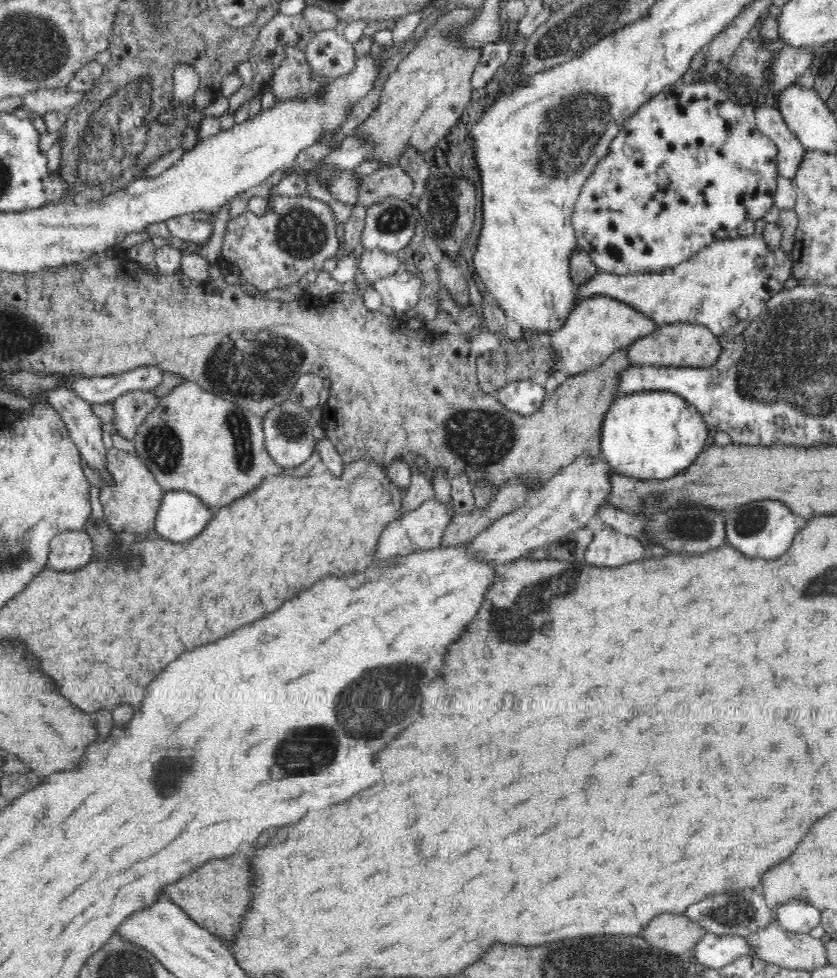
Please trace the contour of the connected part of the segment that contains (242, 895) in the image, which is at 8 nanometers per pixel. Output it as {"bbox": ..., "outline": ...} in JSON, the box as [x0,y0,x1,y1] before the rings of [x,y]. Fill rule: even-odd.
{"bbox":[163,853,252,946],"outline":[[[236,853],[227,857],[212,858],[206,864],[199,866],[190,874],[187,873],[180,880],[164,888],[163,897],[182,907],[189,918],[193,918],[201,928],[208,929],[212,934],[222,939],[228,946],[234,946],[240,938],[240,924],[252,910],[252,873],[251,862],[248,854]]]}

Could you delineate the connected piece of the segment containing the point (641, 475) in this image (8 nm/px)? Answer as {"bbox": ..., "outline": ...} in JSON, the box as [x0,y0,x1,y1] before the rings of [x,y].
{"bbox":[601,390,709,479],"outline":[[[647,390],[616,397],[602,426],[601,452],[613,472],[639,479],[672,478],[684,472],[706,448],[709,426],[684,397],[672,391]]]}

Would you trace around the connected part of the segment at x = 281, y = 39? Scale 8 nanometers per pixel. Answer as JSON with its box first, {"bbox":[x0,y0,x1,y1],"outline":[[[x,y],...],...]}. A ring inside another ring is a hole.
{"bbox":[236,14,314,94],"outline":[[[276,14],[269,20],[266,25],[264,25],[259,36],[254,42],[254,48],[250,52],[250,57],[248,58],[248,64],[240,64],[236,68],[236,73],[244,79],[246,83],[252,90],[256,91],[258,94],[266,94],[269,92],[269,85],[273,75],[273,69],[280,65],[283,61],[288,60],[286,56],[286,50],[290,46],[295,46],[298,51],[304,53],[308,42],[314,38],[314,30],[310,27],[308,19],[306,19],[305,14],[296,14],[296,16],[286,16],[286,14]]]}

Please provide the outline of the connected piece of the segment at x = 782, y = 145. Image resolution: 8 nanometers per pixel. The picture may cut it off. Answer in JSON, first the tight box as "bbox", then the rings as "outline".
{"bbox":[754,104,807,179],"outline":[[[774,104],[758,107],[754,112],[758,130],[770,137],[778,147],[779,175],[794,179],[807,148],[784,121],[780,109]]]}

